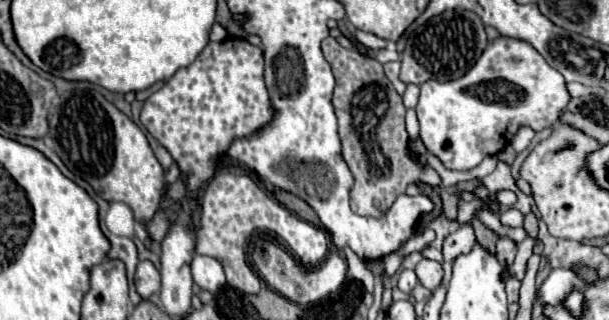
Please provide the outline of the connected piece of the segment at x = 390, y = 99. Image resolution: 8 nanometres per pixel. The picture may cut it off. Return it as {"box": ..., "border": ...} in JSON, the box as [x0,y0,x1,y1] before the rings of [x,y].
{"box":[323,38,441,218],"border":[[[325,38],[323,44],[323,54],[325,60],[331,64],[333,74],[337,78],[337,86],[335,86],[335,94],[333,94],[333,106],[335,106],[335,114],[339,120],[339,136],[343,142],[343,158],[349,164],[353,176],[355,176],[355,186],[351,190],[351,210],[361,214],[361,216],[373,216],[379,218],[385,210],[389,210],[389,206],[395,202],[395,198],[399,196],[399,192],[403,194],[405,188],[409,184],[429,184],[429,186],[439,186],[441,184],[441,176],[427,166],[427,162],[421,162],[409,152],[409,134],[405,130],[405,106],[401,96],[395,92],[393,84],[387,80],[387,76],[383,74],[383,66],[375,60],[369,58],[365,54],[361,54],[359,50],[347,50],[343,46],[337,44],[335,38]]]}

